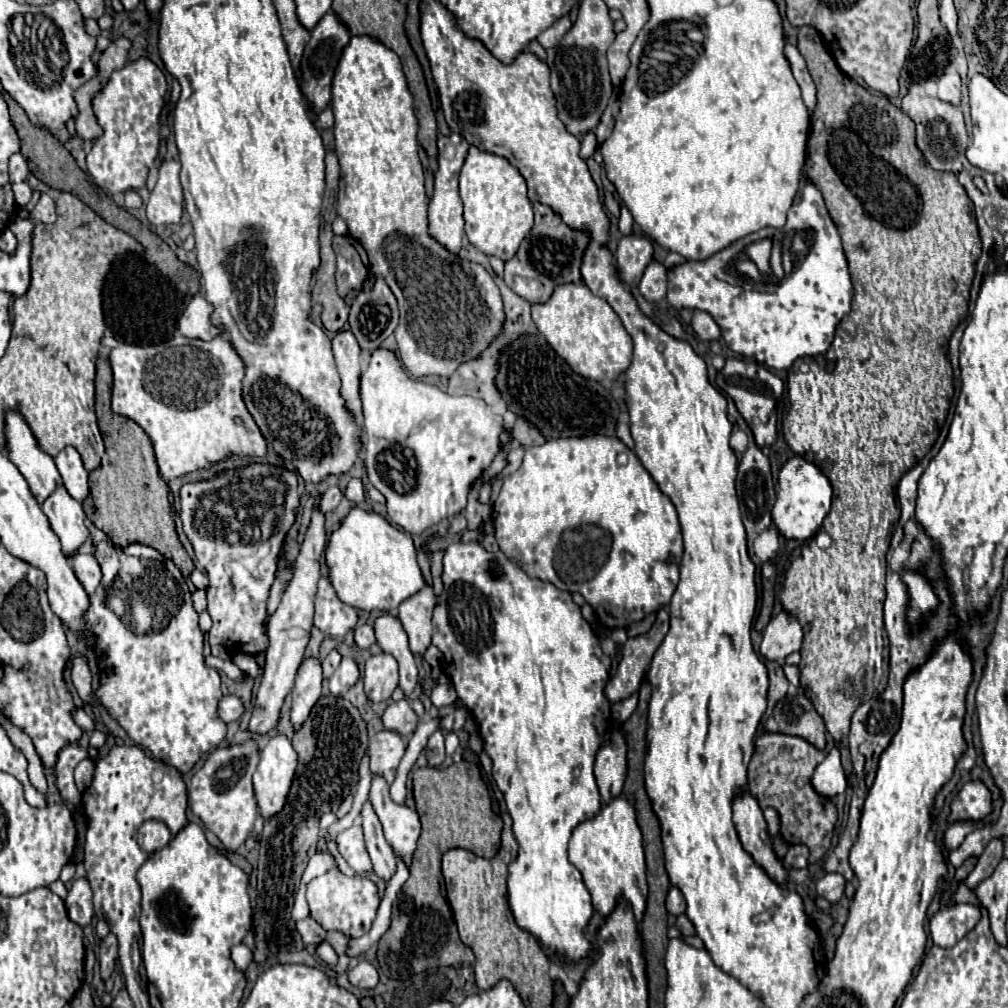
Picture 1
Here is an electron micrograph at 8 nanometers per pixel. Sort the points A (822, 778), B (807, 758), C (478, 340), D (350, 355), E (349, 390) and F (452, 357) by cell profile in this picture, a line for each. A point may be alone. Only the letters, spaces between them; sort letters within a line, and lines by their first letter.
A
B
C F
D E

